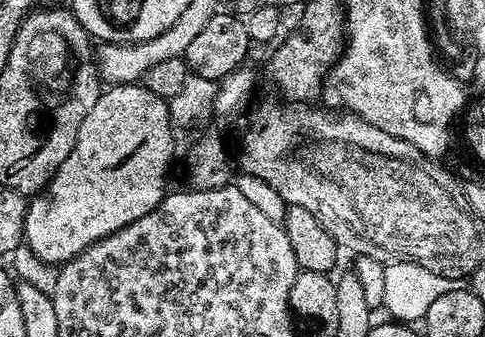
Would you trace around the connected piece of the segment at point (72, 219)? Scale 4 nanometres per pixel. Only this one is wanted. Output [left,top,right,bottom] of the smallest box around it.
[25,83,176,267]

